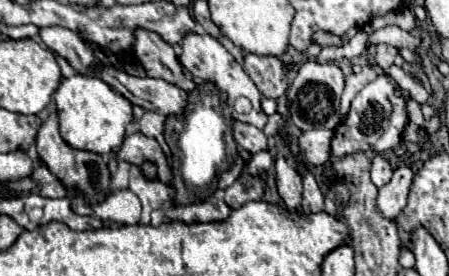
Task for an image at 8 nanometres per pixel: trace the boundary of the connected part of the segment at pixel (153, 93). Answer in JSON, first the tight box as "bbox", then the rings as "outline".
{"bbox":[97,63,187,117],"outline":[[[101,63],[97,65],[97,73],[105,83],[117,87],[125,99],[147,111],[157,111],[165,117],[181,117],[187,107],[187,91],[163,79],[133,77],[123,71],[117,71],[111,65]]]}

